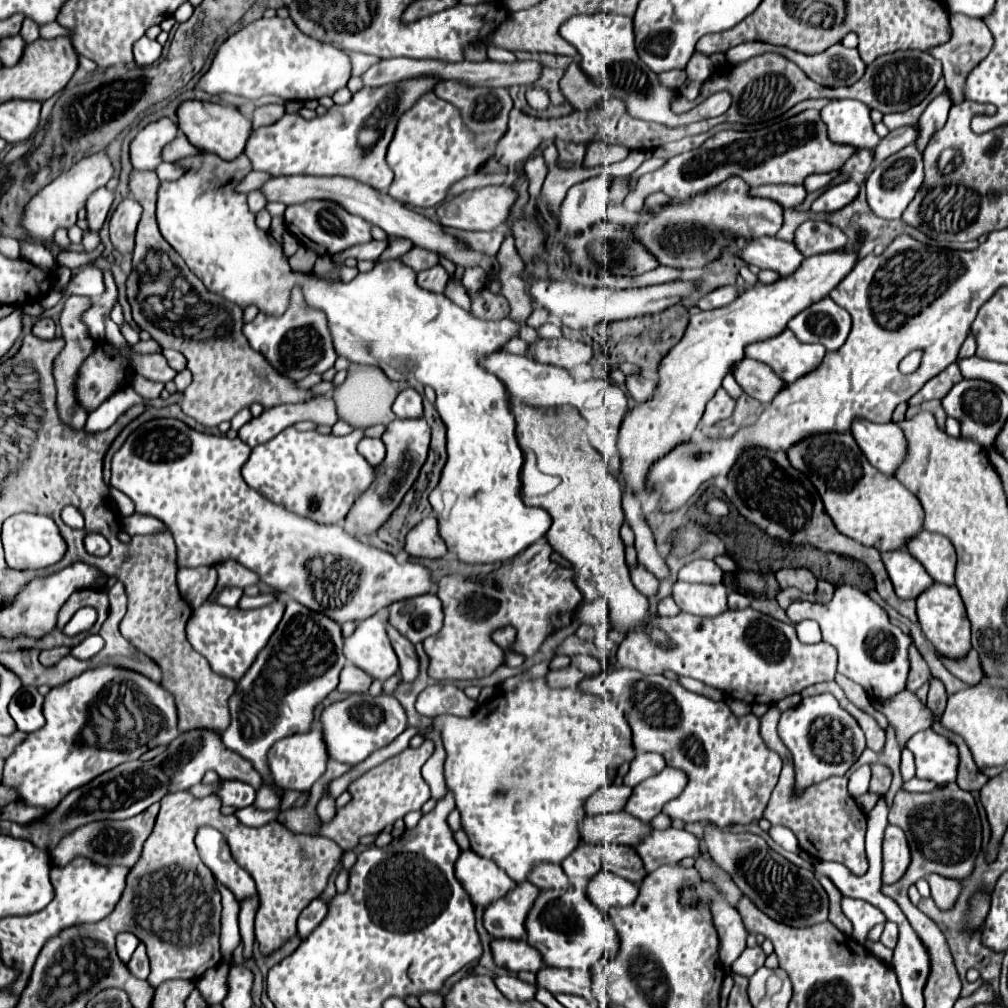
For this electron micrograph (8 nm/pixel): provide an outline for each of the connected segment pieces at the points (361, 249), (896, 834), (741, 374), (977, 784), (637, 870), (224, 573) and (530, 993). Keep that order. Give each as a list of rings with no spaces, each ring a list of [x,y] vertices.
[[[387,237],[387,239],[383,239],[383,241],[375,241],[375,239],[373,239],[373,241],[365,243],[365,245],[357,245],[357,247],[351,247],[334,255],[333,260],[338,265],[343,265],[348,258],[369,259],[369,261],[375,261],[375,259],[385,251],[385,247],[389,245],[391,239],[393,239],[393,237]]]
[[[887,825],[883,837],[883,881],[895,883],[905,873],[909,857],[905,833],[895,825]]]
[[[747,357],[737,361],[731,373],[735,381],[739,383],[739,387],[749,397],[761,401],[763,405],[769,405],[775,393],[779,393],[779,389],[785,385],[783,381],[779,381],[779,377],[775,377],[775,373],[771,373],[771,369],[767,369],[767,365],[747,359]]]
[[[933,727],[933,731],[939,733],[939,735],[943,735],[943,737],[947,737],[949,741],[953,741],[953,743],[957,745],[957,749],[959,749],[957,785],[959,785],[961,789],[965,789],[965,791],[981,789],[981,787],[987,783],[987,777],[985,777],[983,773],[979,773],[979,769],[977,769],[971,753],[969,753],[969,747],[965,745],[965,741],[963,741],[959,735],[955,735],[955,733],[951,733],[951,731],[943,729],[943,727]]]
[[[605,845],[603,869],[635,885],[641,883],[647,875],[647,871],[643,871],[643,861],[639,861],[639,855],[635,853],[635,849],[625,845]]]
[[[235,561],[219,563],[217,573],[219,573],[217,589],[223,589],[223,587],[241,587],[241,589],[245,589],[247,585],[257,585],[257,581],[259,581],[259,577],[251,569],[243,567],[243,565],[237,565]]]
[[[503,975],[503,977],[497,977],[495,979],[499,991],[509,999],[509,1001],[531,1001],[537,993],[537,985],[531,985],[531,983],[525,983],[517,977],[511,977],[511,975]]]

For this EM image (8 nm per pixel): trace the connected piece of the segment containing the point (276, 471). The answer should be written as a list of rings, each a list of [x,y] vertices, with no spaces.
[[[287,427],[267,443],[253,449],[243,467],[243,479],[251,489],[263,493],[267,501],[283,505],[291,513],[321,525],[341,523],[351,501],[355,501],[355,497],[359,497],[359,493],[363,493],[375,477],[373,467],[355,449],[361,439],[361,429],[335,437],[321,435],[317,431],[301,433],[295,427]]]

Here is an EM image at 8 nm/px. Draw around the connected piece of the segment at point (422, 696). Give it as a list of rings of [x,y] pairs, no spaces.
[[[443,683],[423,689],[417,697],[415,709],[427,717],[437,717],[437,715],[469,717],[471,713],[475,713],[476,705],[478,707],[473,699],[467,701],[467,695],[461,689],[457,689],[451,683]]]

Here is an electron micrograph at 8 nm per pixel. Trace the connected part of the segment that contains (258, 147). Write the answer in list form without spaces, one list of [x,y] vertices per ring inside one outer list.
[[[427,75],[381,87],[363,87],[347,105],[333,105],[325,115],[311,121],[295,113],[285,113],[277,123],[253,129],[245,153],[255,171],[267,171],[271,175],[343,175],[387,191],[393,173],[385,163],[385,151],[397,121],[425,93],[433,91],[437,83],[439,77]]]

